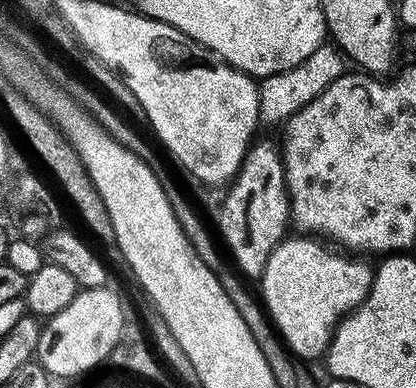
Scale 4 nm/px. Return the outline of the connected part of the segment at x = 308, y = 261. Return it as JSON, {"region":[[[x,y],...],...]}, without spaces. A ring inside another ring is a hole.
{"region":[[[308,234],[295,235],[289,235],[281,240],[280,245],[270,254],[264,275],[258,280],[261,292],[259,295],[262,297],[263,307],[289,353],[301,361],[310,362],[308,360],[316,360],[319,356],[321,359],[327,353],[332,336],[336,332],[336,327],[340,325],[340,321],[349,312],[355,310],[370,294],[374,268],[371,263],[368,265],[364,261],[367,259],[345,254],[343,251],[329,246],[323,239],[313,238]]]}

